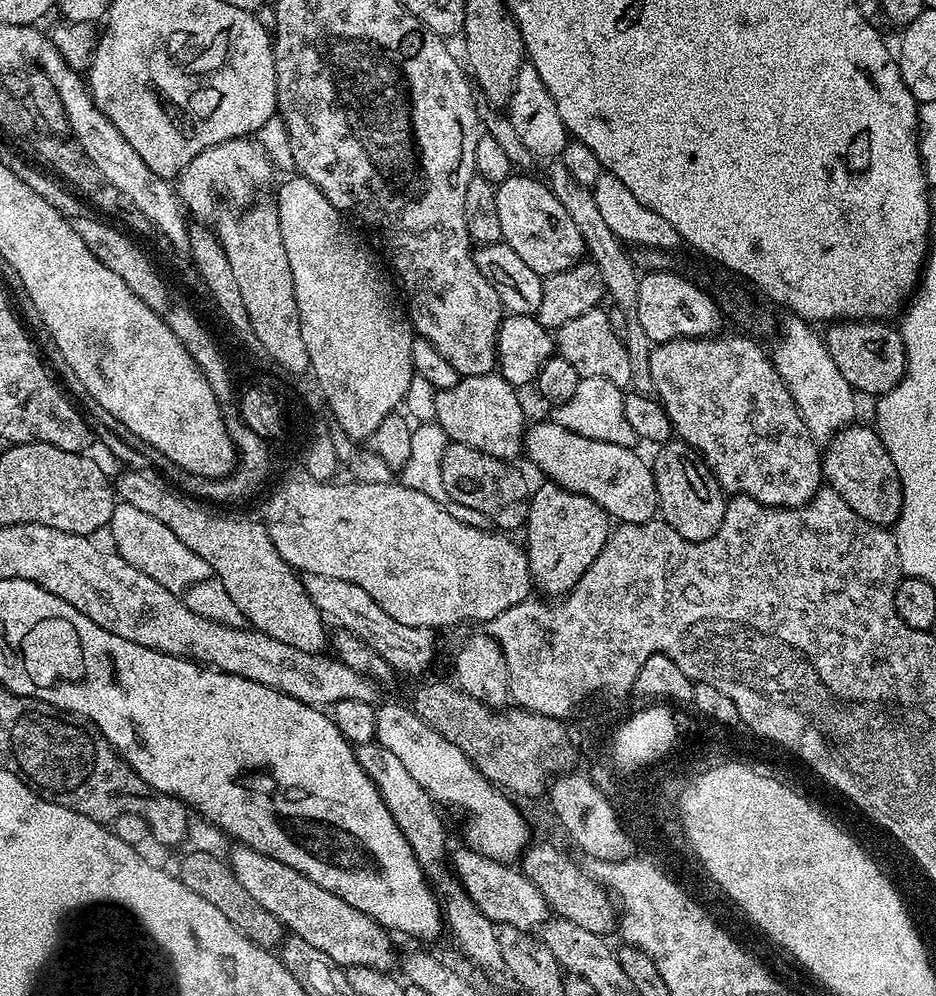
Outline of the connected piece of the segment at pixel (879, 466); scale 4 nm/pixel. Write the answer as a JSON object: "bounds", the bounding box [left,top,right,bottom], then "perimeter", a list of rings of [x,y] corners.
{"bounds":[822,422,902,526],"perimeter":[[[859,422],[833,434],[822,452],[822,476],[827,487],[843,498],[846,506],[866,522],[881,526],[895,525],[902,510],[902,482],[894,470],[894,458],[882,446],[875,427],[863,428]]]}

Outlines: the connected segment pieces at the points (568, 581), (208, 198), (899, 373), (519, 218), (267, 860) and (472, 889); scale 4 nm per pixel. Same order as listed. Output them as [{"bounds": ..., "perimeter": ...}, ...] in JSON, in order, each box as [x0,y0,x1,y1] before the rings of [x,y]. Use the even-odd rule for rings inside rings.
[{"bounds":[526,482,610,597],"perimeter":[[[544,482],[537,492],[535,489],[531,493],[528,502],[526,551],[533,585],[537,589],[541,588],[545,597],[563,597],[579,582],[582,574],[590,570],[594,558],[602,554],[609,531],[610,517],[602,510],[602,506],[598,506],[598,502],[557,484]]]},{"bounds":[174,138,274,218],"perimeter":[[[241,138],[227,140],[218,146],[210,146],[188,163],[179,176],[175,177],[174,187],[180,203],[193,217],[208,218],[216,204],[216,192],[233,192],[244,196],[272,180],[274,165],[255,139]]]},{"bounds":[823,320,906,398],"perimeter":[[[841,320],[827,325],[823,341],[838,371],[857,393],[879,398],[898,386],[904,377],[906,353],[899,331],[880,320]]]},{"bounds":[496,174,586,278],"perimeter":[[[513,174],[507,176],[501,184],[496,185],[496,197],[498,198],[498,223],[502,226],[504,235],[503,243],[512,247],[514,254],[530,266],[541,278],[550,274],[558,274],[567,268],[573,268],[575,264],[581,263],[585,259],[586,249],[582,234],[578,234],[578,226],[570,219],[570,214],[554,198],[554,194],[547,186],[543,179],[535,180],[532,174]]]},{"bounds":[230,846,398,972],"perimeter":[[[243,846],[231,849],[230,863],[238,882],[242,882],[242,890],[246,890],[258,906],[266,906],[291,935],[306,938],[310,946],[322,950],[322,954],[330,954],[341,968],[373,968],[388,972],[391,964],[397,963],[398,952],[392,949],[393,937],[385,929],[362,914],[362,910],[354,910],[354,906],[330,894],[330,890],[322,890],[318,882],[310,882],[310,878],[298,874],[298,870],[290,870],[290,866]]]},{"bounds":[450,846,550,930],"perimeter":[[[461,846],[455,852],[456,849],[450,856],[455,875],[464,885],[466,894],[470,894],[470,898],[478,906],[478,910],[482,910],[482,914],[486,914],[486,918],[490,918],[493,924],[540,930],[548,923],[550,909],[546,898],[542,896],[542,890],[538,890],[538,886],[534,886],[534,882],[530,882],[530,878],[526,878],[526,874],[519,867],[503,860],[486,858],[467,846]]]}]

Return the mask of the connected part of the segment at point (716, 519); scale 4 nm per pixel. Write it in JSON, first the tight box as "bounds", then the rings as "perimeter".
{"bounds":[651,438,726,542],"perimeter":[[[673,438],[659,449],[656,460],[651,461],[656,487],[656,507],[659,519],[670,525],[682,538],[690,542],[702,542],[714,538],[722,526],[726,493],[714,478],[710,466],[689,444]]]}

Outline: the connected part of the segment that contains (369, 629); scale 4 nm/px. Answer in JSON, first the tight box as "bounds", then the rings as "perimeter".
{"bounds":[300,572,433,673],"perimeter":[[[309,572],[303,573],[300,581],[306,594],[310,594],[310,600],[318,606],[325,618],[331,623],[333,620],[336,628],[350,630],[358,634],[362,642],[374,646],[374,650],[378,650],[378,654],[382,654],[382,658],[386,658],[386,662],[397,673],[424,672],[431,666],[433,629],[406,626],[398,622],[398,618],[390,618],[390,614],[386,614],[386,610],[382,610],[382,606],[374,602],[374,598],[370,598],[370,594],[362,590],[362,586],[354,586],[354,582]]]}

